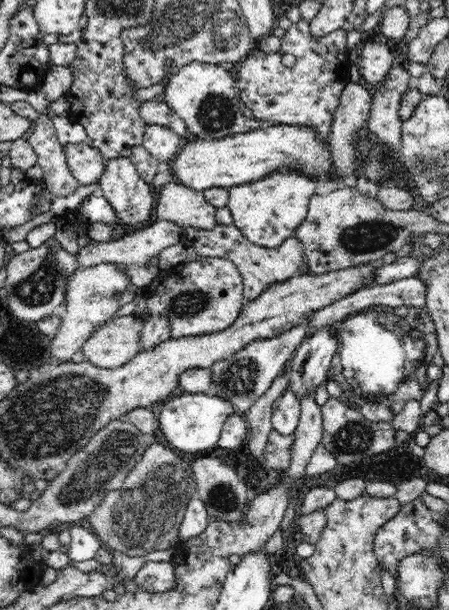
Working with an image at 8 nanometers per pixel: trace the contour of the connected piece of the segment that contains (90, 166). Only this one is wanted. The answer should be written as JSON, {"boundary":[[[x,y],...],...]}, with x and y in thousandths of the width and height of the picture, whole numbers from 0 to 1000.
{"boundary":[[[189,233],[143,239],[140,248],[151,274],[178,302],[200,303],[227,290],[236,262],[214,241],[203,241]]]}

